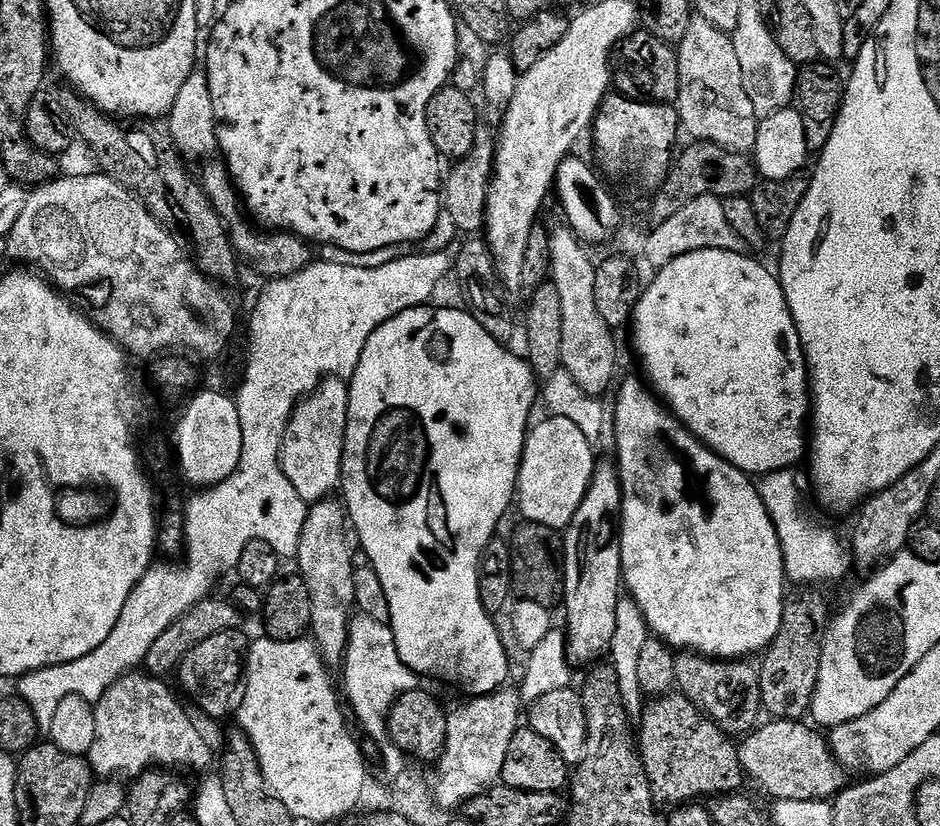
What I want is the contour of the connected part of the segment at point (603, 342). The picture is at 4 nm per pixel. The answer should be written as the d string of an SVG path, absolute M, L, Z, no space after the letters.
M575 235L551 236L549 258L550 280L558 294L564 292L562 306L562 344L559 363L580 384L589 396L600 398L616 376L616 340L613 329L608 327L596 301L596 270L583 243Z

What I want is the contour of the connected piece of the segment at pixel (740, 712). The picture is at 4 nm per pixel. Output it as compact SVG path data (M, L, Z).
M691 650L677 655L676 682L679 691L687 696L709 720L733 738L743 738L761 723L760 668L747 668L744 662L721 662Z

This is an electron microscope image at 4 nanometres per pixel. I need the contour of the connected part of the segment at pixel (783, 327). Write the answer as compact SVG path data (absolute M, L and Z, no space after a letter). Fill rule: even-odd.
M698 250L690 254L682 254L682 258L674 258L664 268L655 273L652 285L645 287L640 293L640 301L636 303L634 325L636 324L636 352L652 379L655 391L666 401L680 421L719 456L728 460L736 468L752 478L763 478L772 472L781 472L783 468L796 468L799 460L805 459L810 448L810 369L804 354L804 343L800 341L800 332L796 329L796 319L788 308L788 300L784 297L784 288L780 285L777 273L772 272L764 264L759 264L754 257L744 252L730 250Z

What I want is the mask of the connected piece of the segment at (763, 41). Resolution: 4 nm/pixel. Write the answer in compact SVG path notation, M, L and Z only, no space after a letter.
M751 10L741 12L734 43L740 73L744 75L744 85L748 87L750 102L754 102L757 113L771 114L789 107L798 92L798 65L776 41L773 29L766 23L765 17L763 20Z

